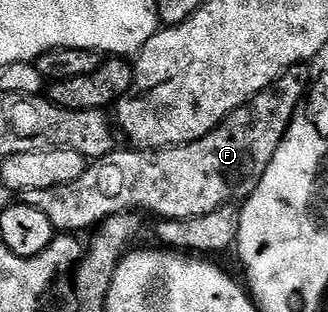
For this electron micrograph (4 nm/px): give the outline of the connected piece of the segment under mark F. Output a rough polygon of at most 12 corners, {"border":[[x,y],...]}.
{"border":[[293,66],[208,136],[115,148],[24,192],[55,231],[123,212],[189,220],[256,192],[310,72]]}

